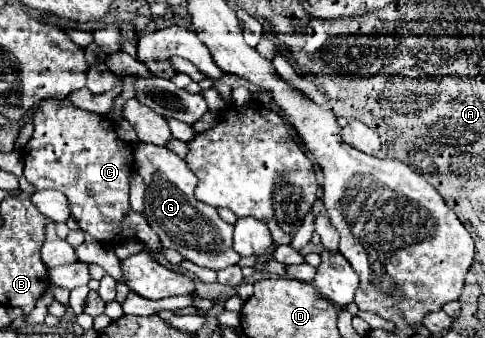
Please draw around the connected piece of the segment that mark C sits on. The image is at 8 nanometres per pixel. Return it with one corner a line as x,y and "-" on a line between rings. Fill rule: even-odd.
68,100
40,102
34,118
34,136
22,150
24,176
38,190
60,190
70,204
72,218
80,230
106,246
116,246
122,240
138,238
148,252
160,252
160,240
148,226
144,214
130,208
128,184
134,166
132,144
116,134
116,122
108,116
92,114
76,108

